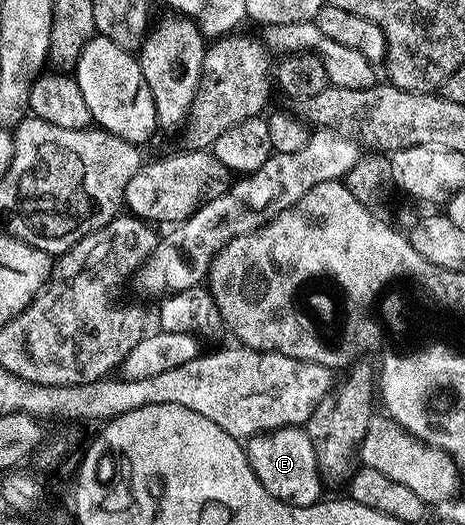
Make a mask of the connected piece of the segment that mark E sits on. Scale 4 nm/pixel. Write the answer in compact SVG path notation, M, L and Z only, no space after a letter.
M302 426L279 427L254 435L245 443L247 460L261 485L273 497L294 507L308 507L320 502L319 479L321 472L315 460L315 450Z

